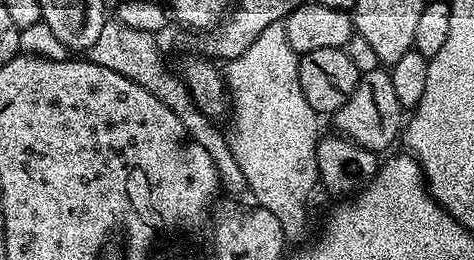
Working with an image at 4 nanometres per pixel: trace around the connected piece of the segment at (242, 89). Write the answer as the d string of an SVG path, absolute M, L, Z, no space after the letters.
M279 23L266 26L244 53L222 68L230 93L232 132L236 135L227 137L229 149L245 175L247 191L256 199L253 201L278 218L288 238L303 230L307 200L320 179L316 145L322 137L321 117L302 94L299 65L300 56L287 41L283 23Z

